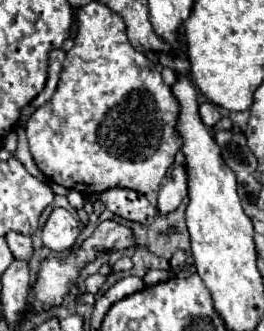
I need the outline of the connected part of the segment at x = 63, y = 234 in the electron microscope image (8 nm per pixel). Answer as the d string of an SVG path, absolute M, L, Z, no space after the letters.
M54 208L42 228L42 242L54 252L66 252L76 244L80 222L64 208Z

